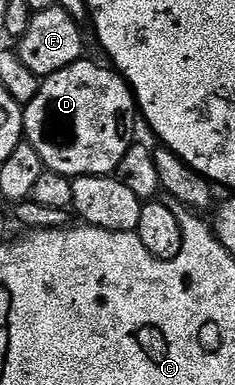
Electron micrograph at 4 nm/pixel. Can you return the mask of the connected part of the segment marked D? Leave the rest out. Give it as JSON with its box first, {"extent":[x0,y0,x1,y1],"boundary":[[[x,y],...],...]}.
{"extent":[23,58,139,178],"boundary":[[[88,58],[76,60],[71,66],[42,79],[39,94],[35,94],[33,101],[24,105],[23,136],[28,144],[39,150],[39,158],[43,158],[48,171],[70,178],[111,176],[116,173],[119,162],[123,162],[123,154],[127,154],[129,147],[135,143],[134,137],[129,135],[133,132],[133,123],[139,120],[130,93],[124,87],[121,89],[120,84],[123,84],[122,77],[112,67],[100,68]]]}

